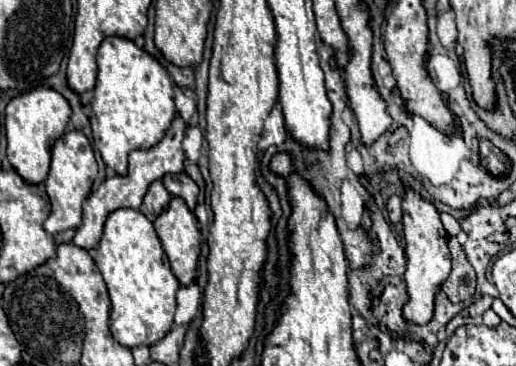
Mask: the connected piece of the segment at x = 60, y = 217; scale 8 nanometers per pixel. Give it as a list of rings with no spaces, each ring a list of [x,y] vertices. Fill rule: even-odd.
[[[76,129],[64,133],[52,147],[52,165],[50,165],[50,173],[44,181],[46,193],[50,197],[50,205],[52,205],[52,211],[50,211],[48,219],[44,221],[44,229],[48,233],[54,235],[58,231],[80,227],[82,203],[88,197],[96,175],[98,175],[98,163],[94,159],[94,151],[92,151],[88,137]]]

